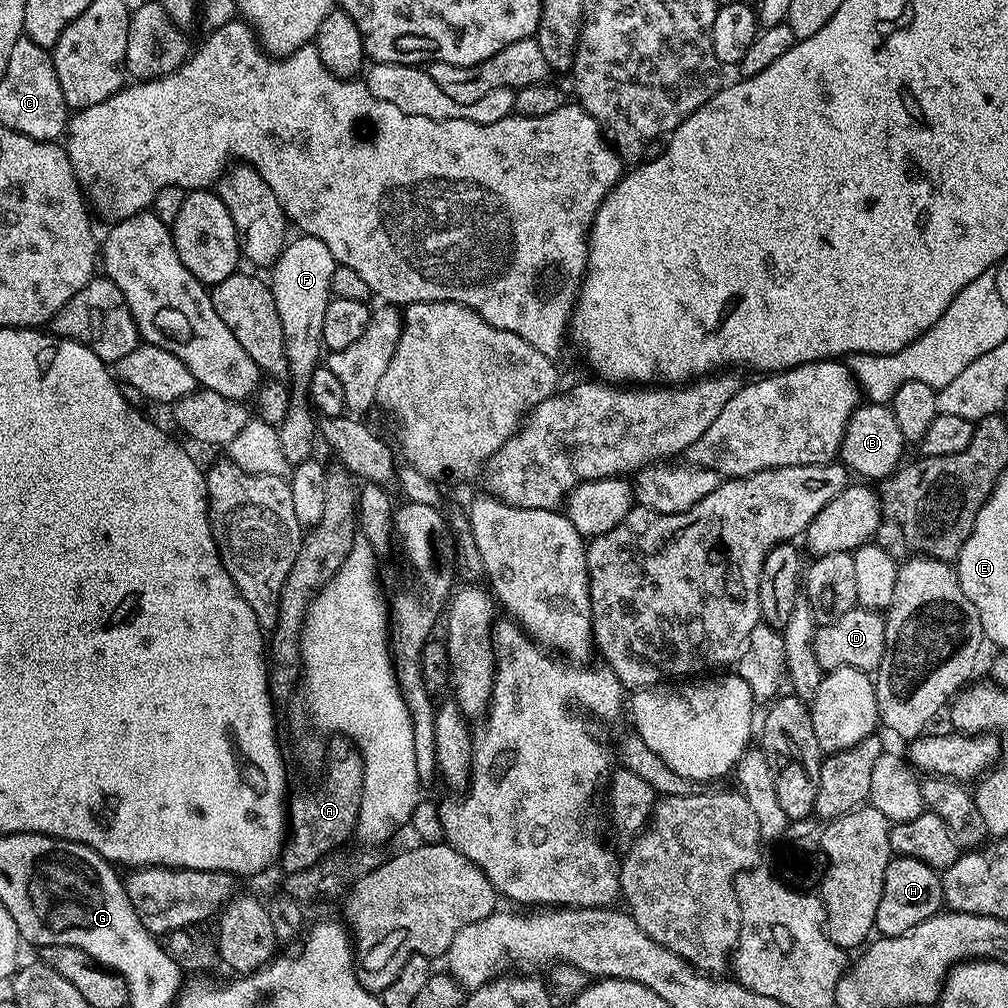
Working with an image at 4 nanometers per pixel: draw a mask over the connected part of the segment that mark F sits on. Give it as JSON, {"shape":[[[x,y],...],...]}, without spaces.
{"shape":[[[303,234],[297,237],[297,240],[292,238],[285,243],[282,254],[272,265],[270,287],[274,294],[274,306],[278,306],[278,319],[282,322],[282,334],[286,342],[287,375],[292,376],[294,383],[306,386],[325,351],[322,322],[326,322],[326,306],[333,299],[330,278],[334,278],[334,270],[338,265],[330,250],[326,250],[318,238]]]}

